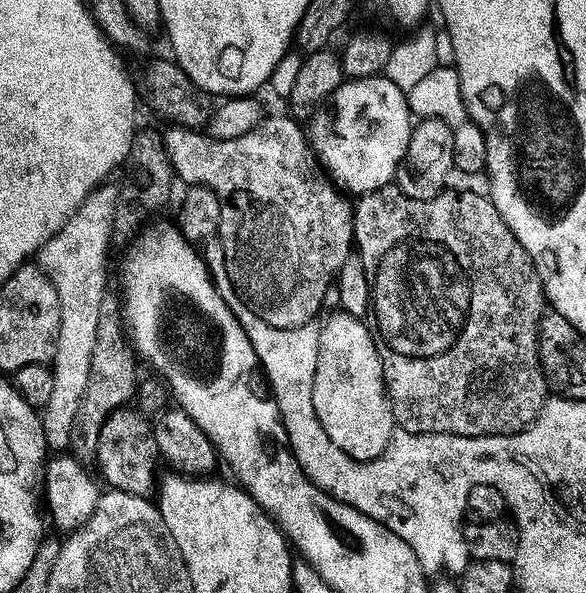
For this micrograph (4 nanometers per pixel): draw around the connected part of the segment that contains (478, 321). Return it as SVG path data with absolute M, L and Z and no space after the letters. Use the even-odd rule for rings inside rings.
M390 184L381 190L360 195L355 206L355 238L359 243L361 263L366 268L372 267L373 238L378 248L385 250L377 266L377 278L375 274L371 282L371 310L374 315L377 313L376 329L383 347L381 358L385 361L385 384L389 388L396 425L408 434L450 434L464 438L511 436L522 434L527 427L532 426L545 411L551 397L551 387L541 367L541 322L547 313L545 286L541 282L537 265L495 208L492 197L484 198L473 192L446 189L434 198L408 198L397 184Z

